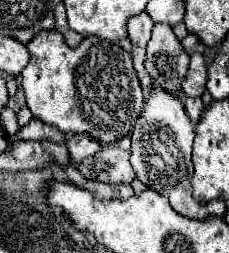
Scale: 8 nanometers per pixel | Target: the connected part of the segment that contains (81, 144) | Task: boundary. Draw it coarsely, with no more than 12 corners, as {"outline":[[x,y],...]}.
{"outline":[[67,136],[69,162],[81,164],[101,150],[89,136]]}

